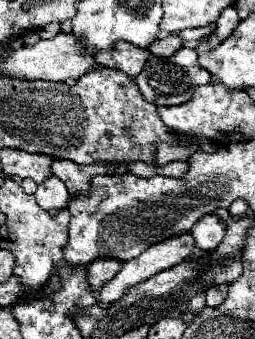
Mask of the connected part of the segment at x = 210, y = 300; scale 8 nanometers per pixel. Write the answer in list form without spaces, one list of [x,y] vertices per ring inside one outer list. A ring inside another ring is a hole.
[[[216,285],[216,287],[206,291],[206,305],[208,307],[218,307],[218,305],[224,303],[226,295],[228,295],[228,285]]]

